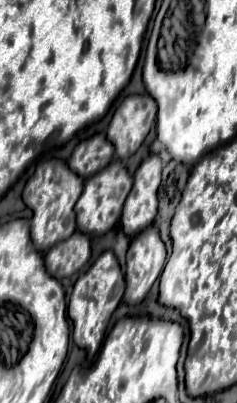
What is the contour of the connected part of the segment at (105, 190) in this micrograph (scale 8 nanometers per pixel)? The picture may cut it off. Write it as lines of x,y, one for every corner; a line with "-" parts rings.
120,159
112,161
102,173
96,173
84,183
82,197
76,205
76,217
78,217
78,231
84,235
104,235
108,233
120,219
122,205
132,189
132,177
128,175
124,163

